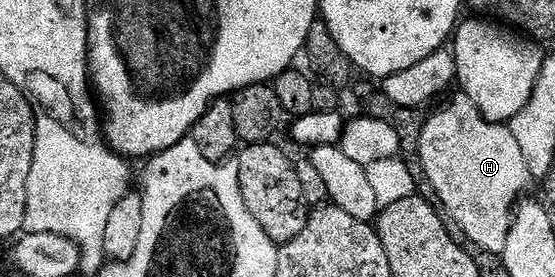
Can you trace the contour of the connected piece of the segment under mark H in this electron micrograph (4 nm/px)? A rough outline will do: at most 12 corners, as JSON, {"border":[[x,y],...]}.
{"border":[[467,95],[423,122],[418,163],[463,238],[498,257],[534,178]]}

